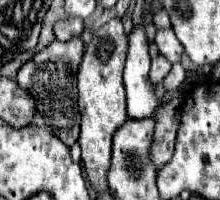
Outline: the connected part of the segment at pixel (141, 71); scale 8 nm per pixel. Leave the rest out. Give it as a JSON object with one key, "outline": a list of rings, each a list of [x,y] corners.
{"outline":[[[138,26],[130,34],[130,50],[124,68],[124,86],[128,100],[128,118],[148,118],[156,112],[158,96],[154,94],[154,84],[148,78],[150,72],[150,56],[148,56],[148,40],[144,34],[144,26]]]}

